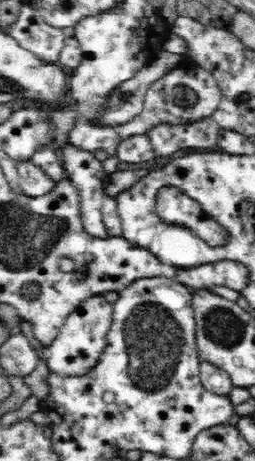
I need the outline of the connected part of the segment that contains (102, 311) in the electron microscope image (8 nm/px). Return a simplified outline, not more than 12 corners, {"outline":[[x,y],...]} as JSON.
{"outline":[[103,296],[82,302],[47,349],[58,377],[88,377],[113,321]]}

